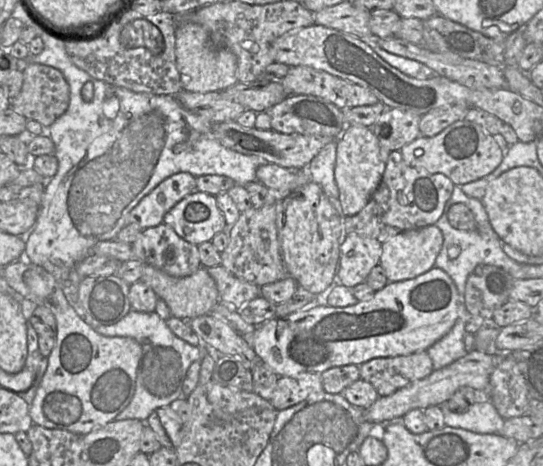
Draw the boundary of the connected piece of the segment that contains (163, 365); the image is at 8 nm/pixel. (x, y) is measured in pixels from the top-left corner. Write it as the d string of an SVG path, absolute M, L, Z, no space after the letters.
M130 312L112 325L92 326L100 335L106 337L129 337L136 340L142 348L142 357L137 370L136 389L129 405L120 412L114 421L136 419L145 422L156 409L169 406L182 397L182 385L191 364L208 354L217 358L212 347L192 346L178 338L167 326L165 320L155 312Z

